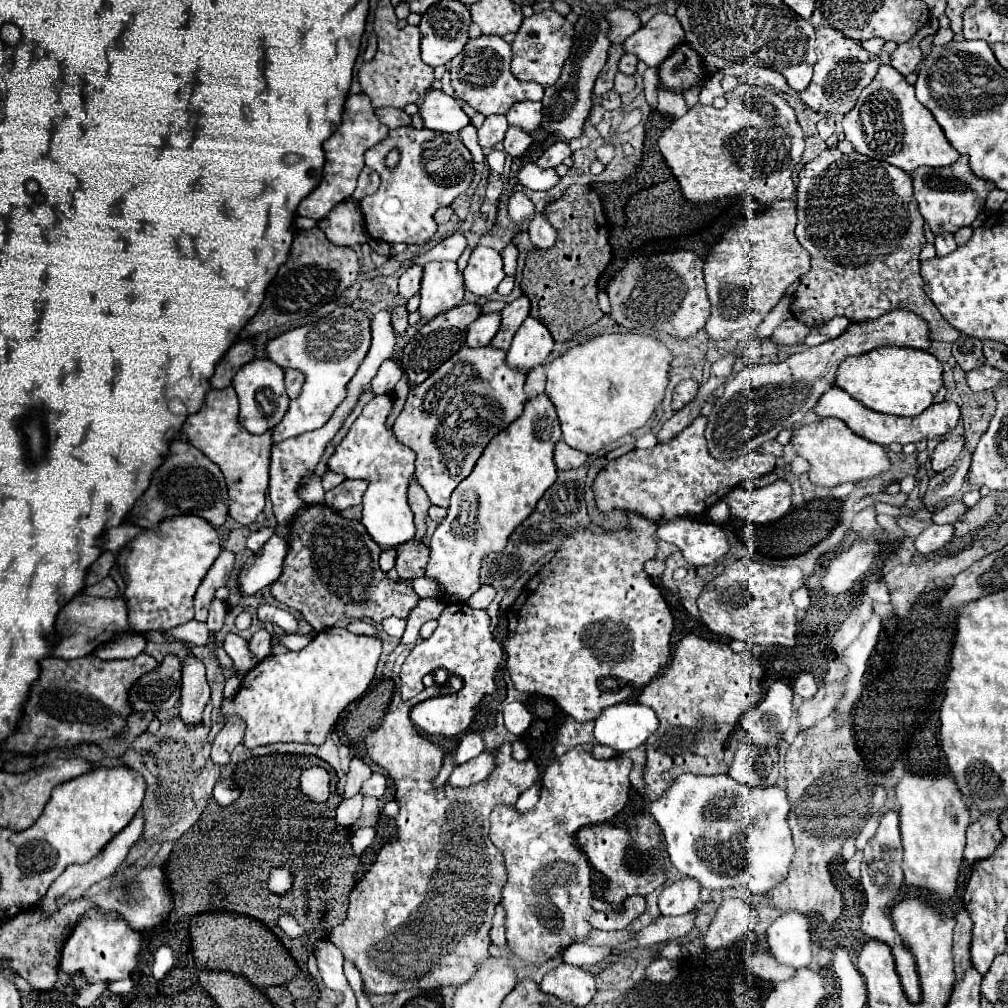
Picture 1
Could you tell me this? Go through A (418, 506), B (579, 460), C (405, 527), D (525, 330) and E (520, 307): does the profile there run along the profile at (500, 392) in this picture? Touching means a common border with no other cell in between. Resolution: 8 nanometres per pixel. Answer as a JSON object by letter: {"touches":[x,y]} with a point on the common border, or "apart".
{"A":{"touches":[423,489]},"B":"apart","C":{"touches":[406,446]},"D":{"touches":[512,367]},"E":{"touches":[497,348]}}

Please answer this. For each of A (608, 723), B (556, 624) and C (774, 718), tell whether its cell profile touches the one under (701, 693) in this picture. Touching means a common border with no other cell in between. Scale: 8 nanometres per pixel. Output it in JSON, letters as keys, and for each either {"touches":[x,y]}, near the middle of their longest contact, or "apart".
{"A":{"touches":[654,712]},"B":{"touches":[658,675]},"C":{"touches":[752,706]}}

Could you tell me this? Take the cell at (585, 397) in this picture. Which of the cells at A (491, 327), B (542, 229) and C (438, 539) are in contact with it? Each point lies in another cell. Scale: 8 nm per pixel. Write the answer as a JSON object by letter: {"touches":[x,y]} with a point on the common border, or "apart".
{"A":"apart","B":"apart","C":{"touches":[556,414]}}

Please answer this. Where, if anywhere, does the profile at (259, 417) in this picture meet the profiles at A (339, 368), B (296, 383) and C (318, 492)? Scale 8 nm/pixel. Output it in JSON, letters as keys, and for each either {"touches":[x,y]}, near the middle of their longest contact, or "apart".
{"A":{"touches":[284,414]},"B":{"touches":[285,386]},"C":"apart"}

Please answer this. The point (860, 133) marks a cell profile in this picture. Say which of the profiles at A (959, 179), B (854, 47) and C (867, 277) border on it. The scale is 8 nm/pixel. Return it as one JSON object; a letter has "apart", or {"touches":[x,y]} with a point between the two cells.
{"A":{"touches":[936,167]},"B":{"touches":[863,90]},"C":{"touches":[882,160]}}

